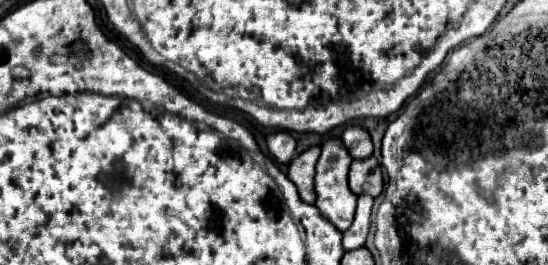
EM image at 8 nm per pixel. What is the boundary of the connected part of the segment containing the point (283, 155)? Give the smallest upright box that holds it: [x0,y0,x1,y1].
[266,131,295,165]

